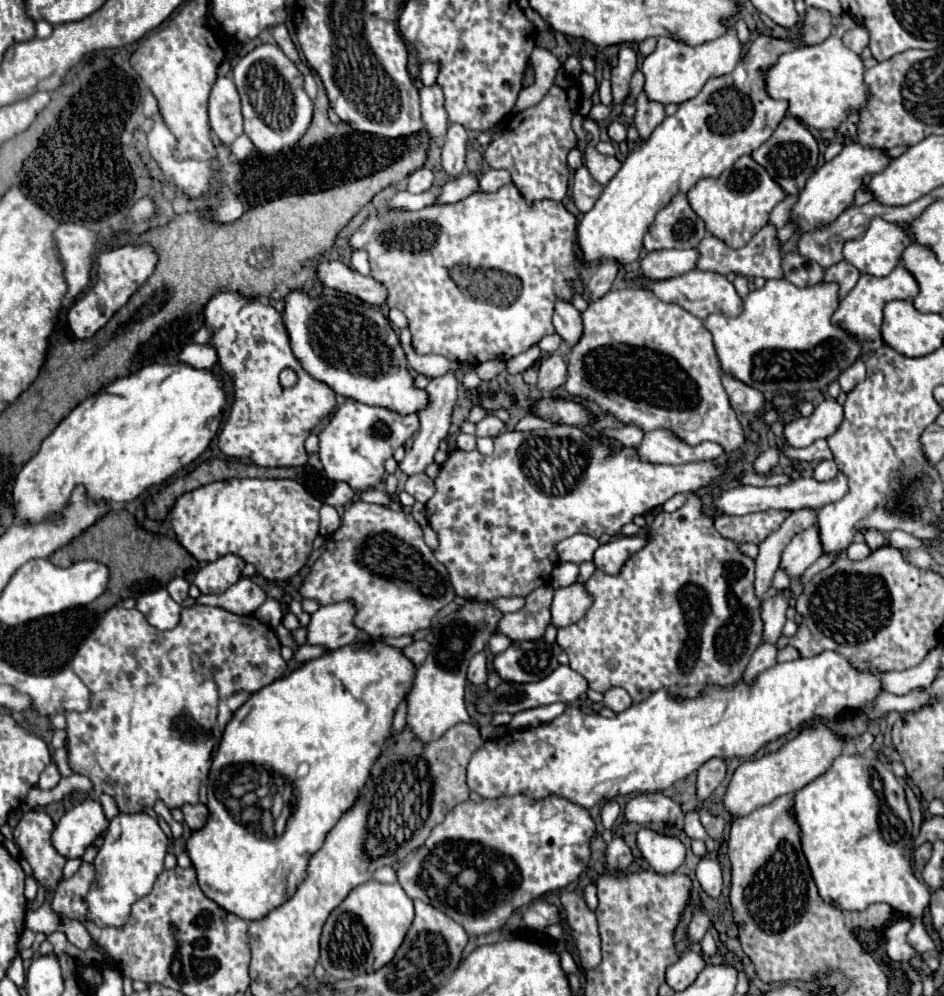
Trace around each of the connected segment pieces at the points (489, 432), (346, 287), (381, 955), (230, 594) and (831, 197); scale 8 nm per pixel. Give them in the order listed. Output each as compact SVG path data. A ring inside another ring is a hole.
M488 414L484 420L480 420L476 424L476 436L498 436L504 428L504 422L500 418L496 418L494 414Z
M322 260L316 272L324 286L352 294L366 304L386 306L388 292L384 292L384 284L374 280L372 276L362 276L360 272L352 270L342 262L328 262L328 260Z
M376 880L360 884L328 916L320 940L320 964L326 974L336 980L376 972L392 960L412 920L414 906L400 884L382 884ZM360 922L366 932L360 932Z
M240 578L232 588L228 588L222 594L202 594L197 604L206 604L206 606L218 606L234 614L252 614L256 612L262 602L266 600L266 592L252 582L250 578Z
M860 142L844 144L842 152L838 156L834 156L828 164L824 164L820 170L816 170L814 176L806 182L806 186L800 192L800 198L798 198L798 202L796 202L794 210L792 210L792 220L796 220L796 224L798 224L798 228L802 232L812 230L818 224L828 226L848 206L852 206L854 194L862 186L864 178L880 174L890 162L892 162L892 158L882 148L866 148Z

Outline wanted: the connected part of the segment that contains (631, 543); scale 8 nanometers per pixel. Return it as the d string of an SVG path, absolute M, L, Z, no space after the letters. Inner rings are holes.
M618 536L596 550L594 564L602 572L606 572L610 576L618 576L620 568L624 568L624 564L626 564L626 560L634 552L638 552L644 544L646 542L642 536Z

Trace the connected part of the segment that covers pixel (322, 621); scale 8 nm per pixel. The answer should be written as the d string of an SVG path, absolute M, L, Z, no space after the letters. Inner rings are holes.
M344 600L344 604L320 606L308 624L308 644L320 644L328 650L336 650L356 642L360 628L352 624L354 616L356 608L352 608L352 600Z

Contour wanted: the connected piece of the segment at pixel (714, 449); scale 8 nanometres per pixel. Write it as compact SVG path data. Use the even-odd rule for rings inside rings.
M658 428L656 432L646 432L644 440L638 448L638 454L646 462L656 464L686 464L700 460L716 460L724 454L724 448L716 442L702 442L696 446L684 444L684 440L676 440L672 432L664 432Z

